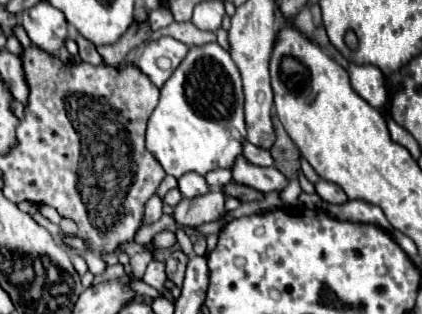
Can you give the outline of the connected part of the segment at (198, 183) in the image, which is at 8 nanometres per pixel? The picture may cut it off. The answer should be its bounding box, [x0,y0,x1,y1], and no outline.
[179,173,209,197]

